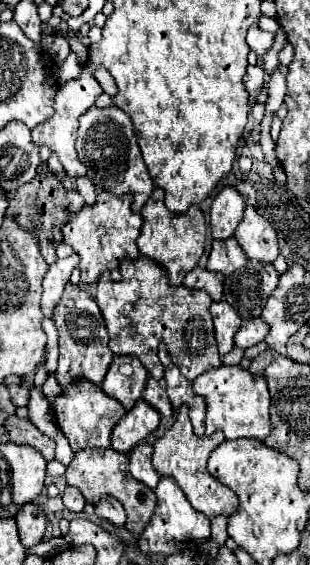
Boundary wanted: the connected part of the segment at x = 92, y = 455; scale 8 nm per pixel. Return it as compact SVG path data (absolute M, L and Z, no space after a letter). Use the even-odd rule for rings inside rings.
M81 449L67 465L65 477L67 483L77 487L91 503L99 501L99 497L103 495L113 495L115 499L119 499L127 511L127 529L133 531L135 537L139 537L141 531L147 527L147 521L151 519L151 513L155 509L155 493L131 477L127 455L115 453L115 449Z

